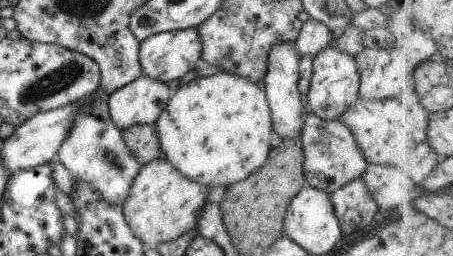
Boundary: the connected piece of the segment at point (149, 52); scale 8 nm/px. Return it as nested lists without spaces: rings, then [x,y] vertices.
[[[196,28],[151,35],[139,45],[141,73],[160,83],[181,79],[188,71],[201,65],[202,50],[202,38],[198,35]]]

